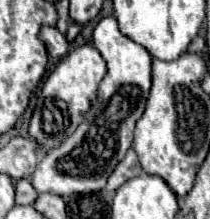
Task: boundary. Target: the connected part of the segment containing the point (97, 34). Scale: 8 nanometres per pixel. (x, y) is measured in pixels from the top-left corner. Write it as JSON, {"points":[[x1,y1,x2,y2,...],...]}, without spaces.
{"points":[[113,16,103,18,93,32,93,46,107,62,107,76,99,84,97,100,85,114,81,126,55,150,47,152,31,176,31,184,39,194,51,192,57,196,91,194,105,188,115,166,125,158,133,142,137,120,145,112,151,88,151,56,149,52,123,36]]}

